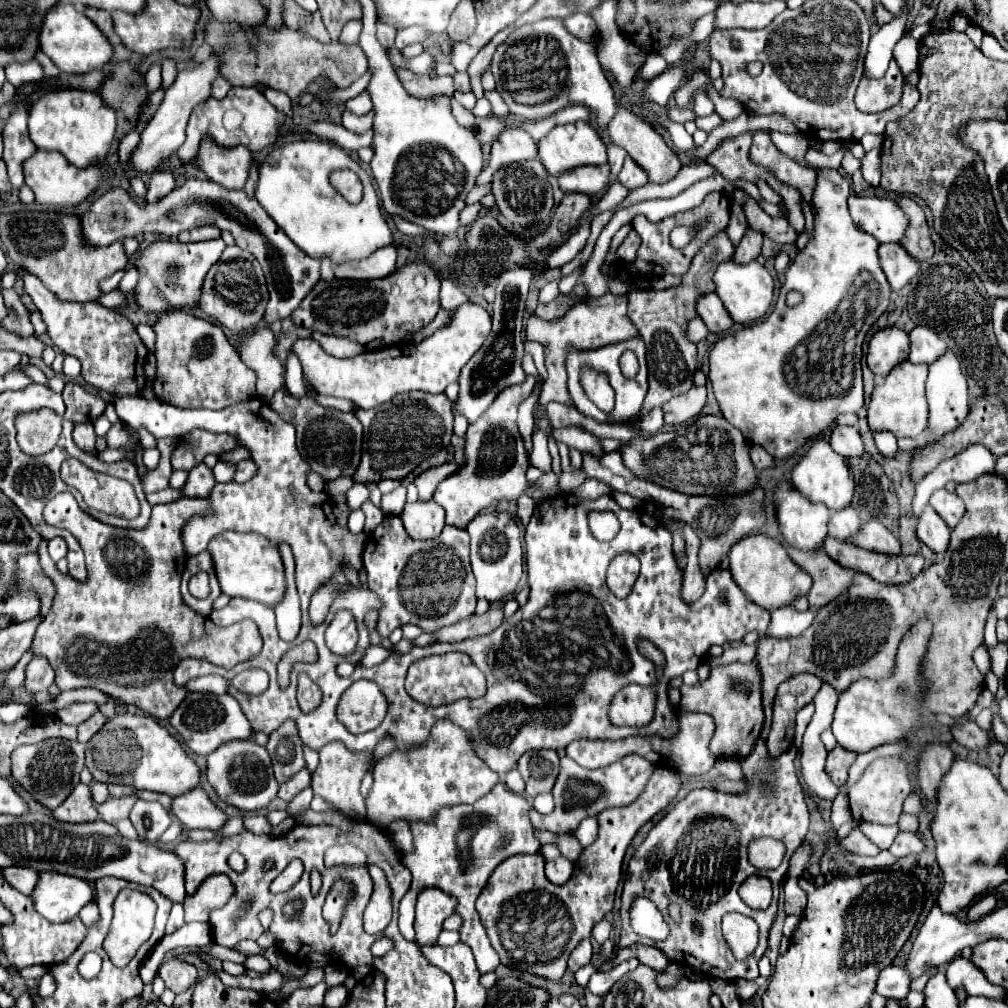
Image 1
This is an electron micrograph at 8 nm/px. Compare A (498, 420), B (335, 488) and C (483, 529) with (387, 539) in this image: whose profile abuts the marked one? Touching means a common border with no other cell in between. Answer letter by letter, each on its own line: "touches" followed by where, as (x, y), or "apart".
A: touches (455, 526)
B: apart
C: touches (470, 564)

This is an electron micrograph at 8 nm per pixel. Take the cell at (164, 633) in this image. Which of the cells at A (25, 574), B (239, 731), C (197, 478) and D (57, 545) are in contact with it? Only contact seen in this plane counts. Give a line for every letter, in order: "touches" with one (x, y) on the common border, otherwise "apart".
A: touches (51, 582)
B: touches (178, 705)
C: touches (195, 497)
D: touches (50, 555)

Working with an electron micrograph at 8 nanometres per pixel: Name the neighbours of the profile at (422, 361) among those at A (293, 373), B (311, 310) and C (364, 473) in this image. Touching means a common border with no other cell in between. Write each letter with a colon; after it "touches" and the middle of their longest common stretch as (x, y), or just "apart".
A: touches (299, 361)
B: touches (393, 344)
C: touches (401, 393)

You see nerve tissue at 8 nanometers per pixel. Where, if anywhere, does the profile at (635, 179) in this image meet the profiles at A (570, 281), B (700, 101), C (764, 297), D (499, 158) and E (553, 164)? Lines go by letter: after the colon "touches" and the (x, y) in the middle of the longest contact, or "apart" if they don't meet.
A: apart
B: apart
C: apart
D: apart
E: apart

